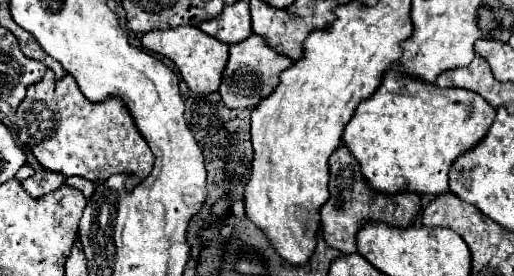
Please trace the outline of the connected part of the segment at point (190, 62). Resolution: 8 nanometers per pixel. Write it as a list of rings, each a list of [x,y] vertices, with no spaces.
[[[184,25],[172,29],[154,29],[142,37],[142,45],[150,51],[156,51],[176,63],[182,73],[182,79],[194,93],[214,93],[220,87],[222,71],[228,61],[228,45],[224,41],[216,41],[214,37],[202,33],[198,27]]]

